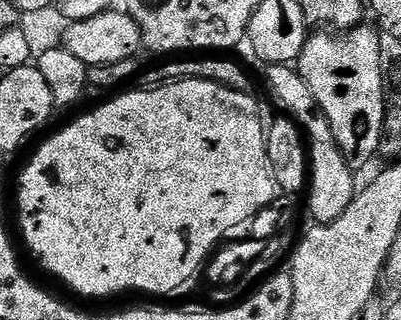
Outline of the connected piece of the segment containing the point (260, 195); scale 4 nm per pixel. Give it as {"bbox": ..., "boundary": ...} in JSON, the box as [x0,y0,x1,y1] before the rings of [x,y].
{"bbox":[19,80,273,300],"boundary":[[[176,80],[176,81],[174,81],[174,82],[168,82],[168,83],[165,83],[165,84],[161,84],[161,85],[158,85],[158,86],[153,86],[153,87],[150,87],[150,88],[140,88],[140,89],[141,89],[141,90],[135,90],[135,91],[133,91],[133,92],[127,92],[127,91],[124,91],[124,92],[123,92],[123,93],[122,93],[122,94],[119,94],[119,95],[123,95],[123,94],[124,94],[124,96],[119,96],[119,97],[117,97],[117,98],[116,98],[116,100],[111,100],[111,101],[109,101],[109,102],[108,102],[108,104],[103,104],[103,105],[101,105],[101,106],[100,106],[100,108],[95,108],[95,109],[93,109],[93,110],[92,110],[92,112],[87,112],[87,113],[85,113],[85,114],[84,114],[84,116],[79,116],[79,117],[77,117],[77,118],[76,118],[76,120],[75,120],[75,121],[73,121],[73,122],[72,122],[72,124],[67,124],[67,125],[65,125],[65,126],[64,126],[64,128],[63,128],[63,129],[61,129],[61,130],[60,130],[60,132],[59,132],[59,133],[57,133],[57,134],[56,134],[56,136],[51,136],[51,137],[49,137],[49,138],[48,138],[48,140],[47,140],[47,141],[45,141],[45,142],[44,142],[44,144],[43,144],[43,145],[41,145],[41,146],[40,146],[40,148],[39,148],[39,149],[37,149],[37,150],[36,150],[36,152],[35,152],[35,153],[33,153],[33,154],[32,154],[32,156],[31,156],[31,161],[29,161],[29,162],[28,162],[28,164],[27,164],[27,165],[25,165],[25,166],[24,166],[24,168],[23,168],[23,173],[21,173],[21,174],[20,174],[20,176],[19,176],[19,228],[20,228],[20,230],[21,230],[21,231],[23,231],[23,240],[24,240],[24,242],[25,242],[25,243],[27,243],[27,248],[28,248],[28,250],[29,250],[29,251],[31,251],[31,252],[32,252],[32,254],[33,254],[33,255],[35,255],[35,256],[36,256],[36,258],[37,258],[37,259],[39,259],[39,260],[40,260],[40,262],[41,262],[41,263],[43,263],[43,268],[44,268],[44,270],[45,270],[45,271],[47,271],[47,272],[55,272],[55,276],[56,276],[56,278],[57,278],[57,279],[59,279],[59,280],[60,280],[60,282],[61,282],[61,283],[63,283],[63,284],[64,284],[64,286],[65,286],[65,287],[67,287],[67,288],[72,288],[72,290],[73,290],[73,291],[75,291],[75,292],[76,292],[76,294],[77,294],[77,295],[79,295],[79,296],[92,296],[92,298],[93,298],[93,299],[95,299],[95,300],[103,300],[103,299],[105,299],[105,298],[106,298],[106,296],[119,296],[119,295],[121,295],[121,294],[122,294],[122,292],[148,292],[148,294],[149,294],[149,295],[151,295],[151,296],[155,296],[155,298],[161,298],[161,297],[162,297],[162,296],[163,296],[163,295],[164,295],[164,294],[166,294],[166,293],[167,293],[167,292],[168,292],[168,291],[174,291],[174,290],[177,290],[177,289],[181,289],[181,288],[184,288],[184,286],[186,286],[186,285],[187,285],[187,284],[188,284],[188,283],[189,283],[189,281],[191,281],[191,280],[192,280],[192,278],[193,278],[193,275],[195,275],[195,273],[196,273],[196,272],[197,272],[197,269],[198,269],[198,265],[199,265],[199,263],[202,263],[202,260],[203,260],[203,256],[205,256],[205,255],[206,255],[206,254],[207,254],[207,250],[208,250],[208,248],[211,248],[211,246],[212,246],[212,245],[213,245],[213,244],[215,244],[215,240],[217,240],[217,238],[219,238],[219,236],[221,236],[221,234],[223,234],[223,232],[225,232],[225,230],[227,230],[227,228],[229,228],[229,226],[233,226],[233,224],[237,224],[237,222],[241,222],[241,220],[244,220],[244,221],[245,221],[245,218],[248,218],[248,217],[249,217],[249,216],[252,216],[252,215],[253,215],[253,214],[254,214],[254,212],[255,212],[255,210],[257,210],[257,208],[261,208],[261,207],[266,207],[266,204],[267,204],[267,203],[268,203],[268,202],[271,202],[271,201],[272,201],[272,200],[273,200],[273,186],[272,186],[272,184],[271,184],[271,178],[270,178],[270,175],[269,175],[269,170],[265,170],[265,159],[264,159],[264,155],[265,155],[265,153],[263,153],[263,141],[262,141],[262,128],[259,128],[259,124],[260,124],[260,121],[261,121],[261,120],[262,120],[262,118],[260,118],[260,117],[258,117],[258,113],[257,113],[257,112],[256,112],[256,111],[255,111],[255,99],[256,99],[256,97],[255,97],[255,96],[254,96],[254,95],[252,95],[252,94],[241,94],[241,93],[240,93],[240,92],[238,92],[238,91],[237,91],[237,90],[229,90],[229,89],[228,89],[228,88],[226,88],[226,87],[225,87],[225,86],[221,86],[221,85],[220,85],[220,84],[218,84],[218,83],[217,83],[217,82],[209,82],[209,81],[208,81],[208,80]]]}

